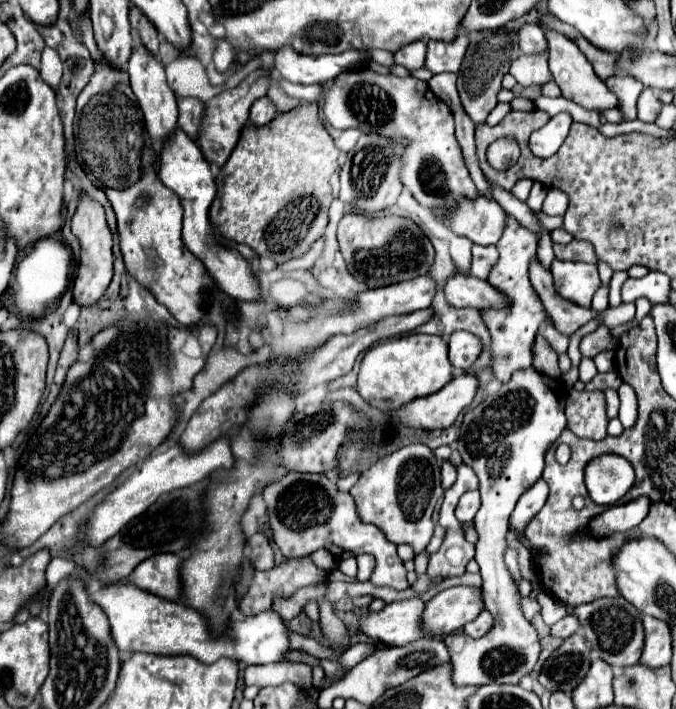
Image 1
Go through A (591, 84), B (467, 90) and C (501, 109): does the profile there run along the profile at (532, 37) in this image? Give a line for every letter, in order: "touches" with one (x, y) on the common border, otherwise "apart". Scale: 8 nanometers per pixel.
A: touches (546, 39)
B: touches (517, 43)
C: apart

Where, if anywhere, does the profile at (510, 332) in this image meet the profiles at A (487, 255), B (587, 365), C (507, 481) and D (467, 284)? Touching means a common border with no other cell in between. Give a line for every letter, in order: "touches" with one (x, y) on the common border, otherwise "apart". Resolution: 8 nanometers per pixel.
A: touches (495, 261)
B: apart
C: touches (514, 372)
D: touches (500, 293)

